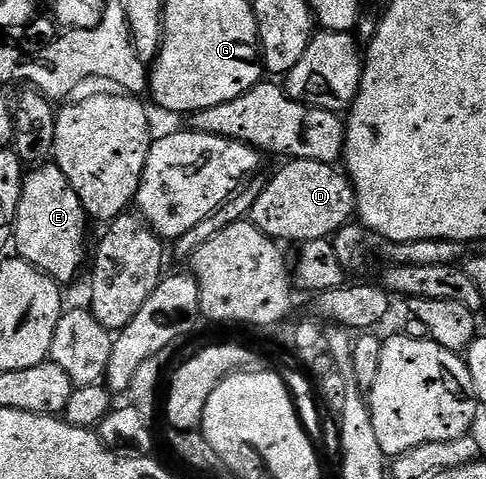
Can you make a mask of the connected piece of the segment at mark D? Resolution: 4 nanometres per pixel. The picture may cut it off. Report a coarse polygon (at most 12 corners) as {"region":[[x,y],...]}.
{"region":[[293,158],[254,200],[267,238],[331,239],[353,221],[339,165]]}

